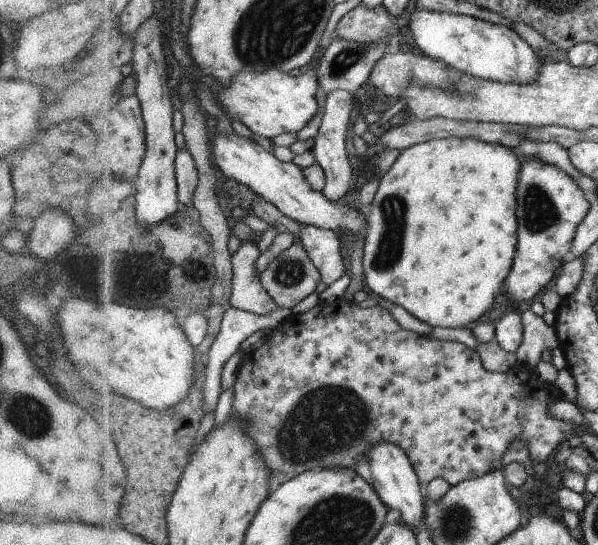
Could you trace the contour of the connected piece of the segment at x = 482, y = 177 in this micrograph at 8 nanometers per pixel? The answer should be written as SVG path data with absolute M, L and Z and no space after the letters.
M448 138L448 140L430 140L402 149L391 168L383 175L380 187L374 200L370 204L370 210L365 215L365 230L362 240L362 272L364 273L365 284L368 290L374 292L382 299L392 301L394 304L402 306L408 313L424 322L430 327L442 328L463 328L468 324L475 324L480 320L490 306L496 302L496 298L502 294L502 284L506 276L510 274L512 268L512 258L516 252L516 214L514 214L514 190L516 190L516 176L521 170L520 155L518 158L514 154L518 151L506 150L504 146L496 144L484 144L478 140L460 140L460 138Z

